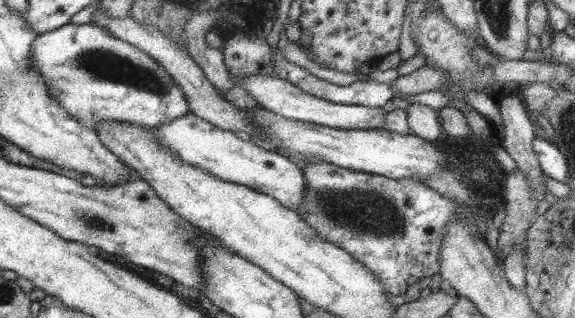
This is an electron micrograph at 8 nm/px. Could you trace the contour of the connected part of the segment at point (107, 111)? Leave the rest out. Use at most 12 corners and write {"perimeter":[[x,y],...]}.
{"perimeter":[[99,25],[38,34],[31,67],[93,130],[191,112],[154,58]]}

